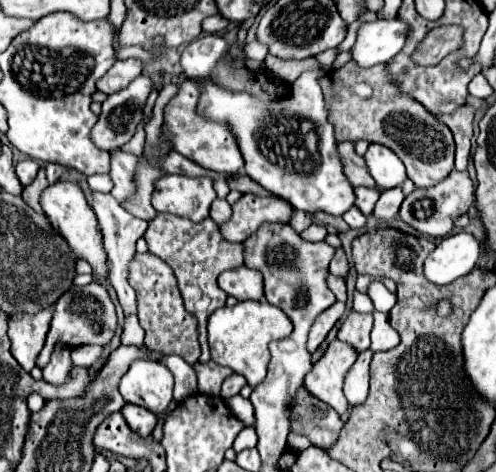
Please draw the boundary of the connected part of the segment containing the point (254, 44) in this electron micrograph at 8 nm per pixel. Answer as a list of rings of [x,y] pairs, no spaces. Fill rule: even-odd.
[[[252,40],[250,44],[246,44],[244,52],[246,52],[246,56],[248,56],[250,60],[260,60],[260,62],[262,62],[262,60],[266,58],[266,54],[268,54],[266,44],[262,44],[262,42],[258,42],[258,40]]]

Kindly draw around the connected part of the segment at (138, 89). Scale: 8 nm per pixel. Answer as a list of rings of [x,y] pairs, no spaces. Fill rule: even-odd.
[[[138,76],[130,86],[126,86],[124,90],[114,92],[114,94],[110,94],[110,96],[106,98],[106,102],[102,102],[102,114],[100,114],[96,126],[94,126],[92,132],[90,132],[90,138],[92,138],[92,142],[94,142],[96,148],[106,150],[106,152],[112,152],[112,150],[124,146],[124,144],[134,136],[136,126],[138,126],[138,124],[142,122],[142,118],[144,118],[142,106],[144,106],[144,102],[146,102],[150,90],[152,90],[150,78],[148,78],[148,76]]]

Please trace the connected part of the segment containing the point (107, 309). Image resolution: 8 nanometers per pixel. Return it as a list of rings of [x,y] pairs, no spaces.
[[[92,282],[88,286],[72,286],[70,292],[66,292],[58,302],[56,302],[56,310],[50,322],[50,332],[46,336],[46,344],[42,348],[42,352],[38,354],[36,366],[44,368],[50,360],[50,354],[56,346],[68,346],[68,348],[76,348],[82,344],[108,344],[114,336],[116,330],[116,312],[114,312],[114,304],[106,292],[104,284]]]

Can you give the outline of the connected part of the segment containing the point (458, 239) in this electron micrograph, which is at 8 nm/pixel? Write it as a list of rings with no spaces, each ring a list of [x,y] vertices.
[[[468,232],[444,238],[424,262],[424,274],[434,284],[450,284],[452,280],[472,272],[480,258],[480,242]]]

